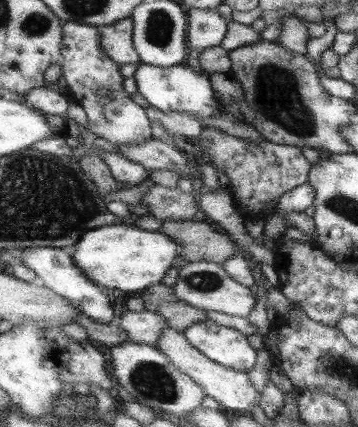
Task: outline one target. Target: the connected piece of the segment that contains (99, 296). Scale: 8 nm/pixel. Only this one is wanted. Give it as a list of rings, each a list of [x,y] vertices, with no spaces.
[[[44,247],[44,248],[25,248],[20,250],[17,259],[19,262],[29,265],[36,271],[39,282],[45,284],[55,293],[67,298],[77,310],[93,319],[105,324],[115,323],[117,314],[113,311],[113,303],[110,292],[95,284],[73,259],[73,255],[67,255],[62,248]]]

